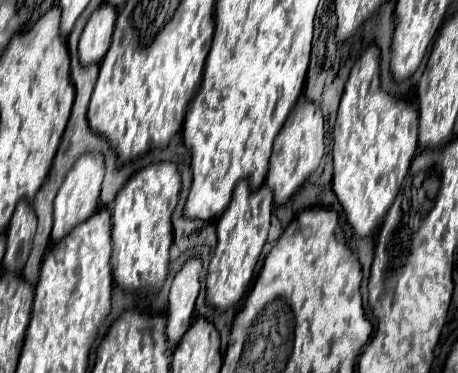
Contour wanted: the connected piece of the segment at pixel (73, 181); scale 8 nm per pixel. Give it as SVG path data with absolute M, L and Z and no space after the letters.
M84 154L84 158L78 158L78 162L68 172L54 200L54 228L52 228L54 242L64 238L72 228L76 228L80 222L84 222L88 216L96 212L102 178L104 178L104 158L100 154Z

